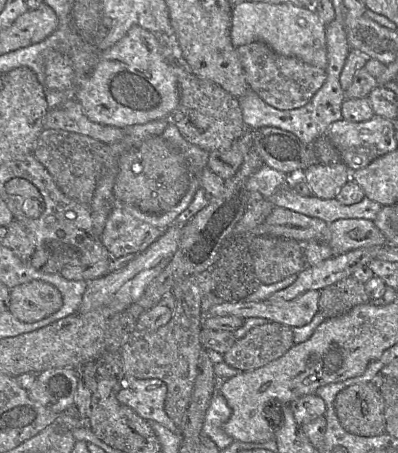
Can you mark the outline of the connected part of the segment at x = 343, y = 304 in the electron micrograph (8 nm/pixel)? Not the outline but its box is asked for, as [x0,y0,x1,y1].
[318,276,369,319]

